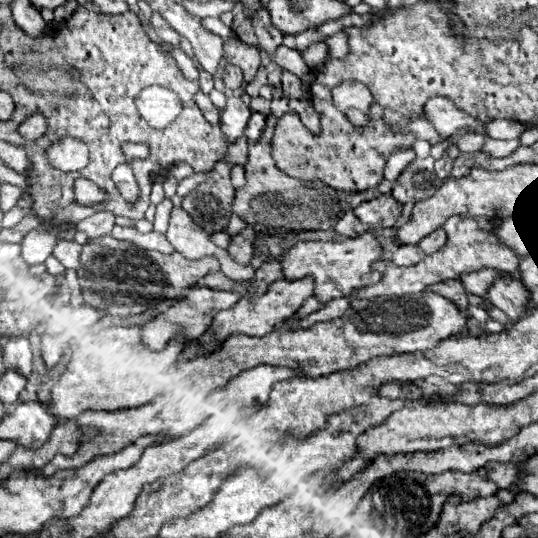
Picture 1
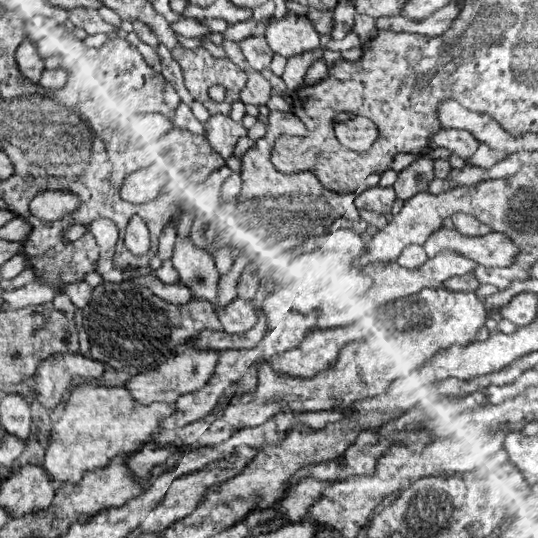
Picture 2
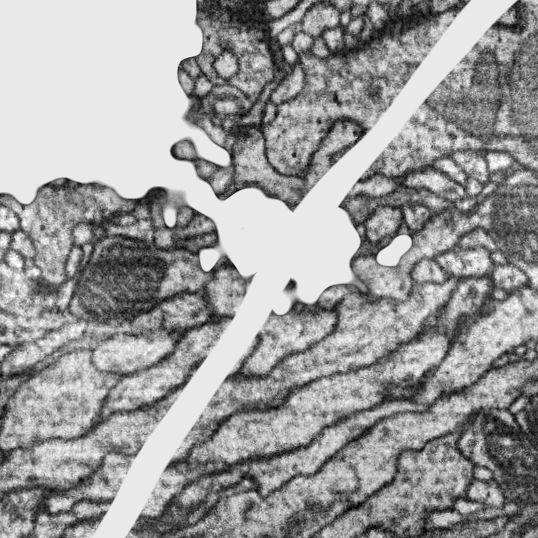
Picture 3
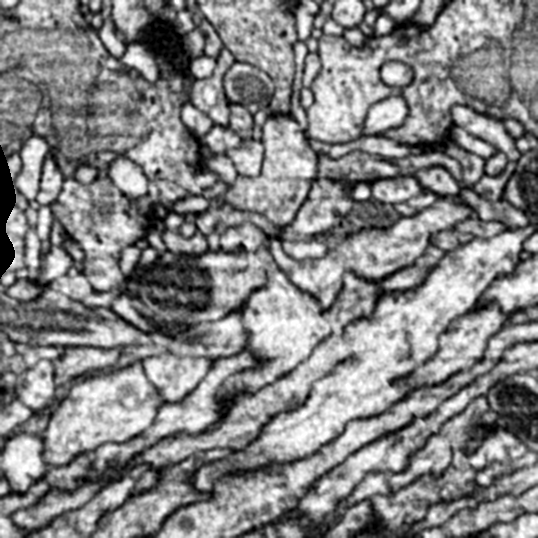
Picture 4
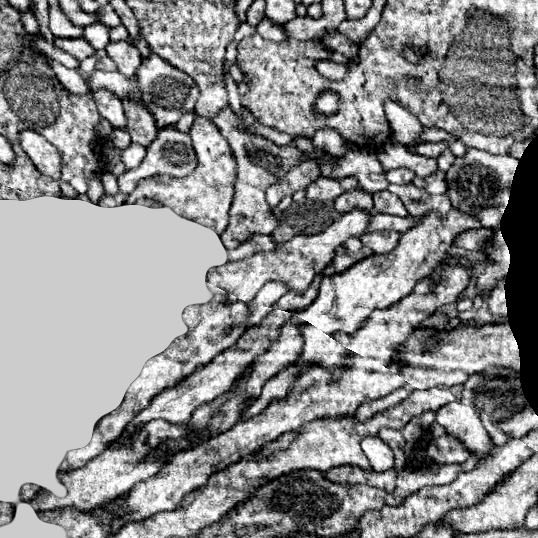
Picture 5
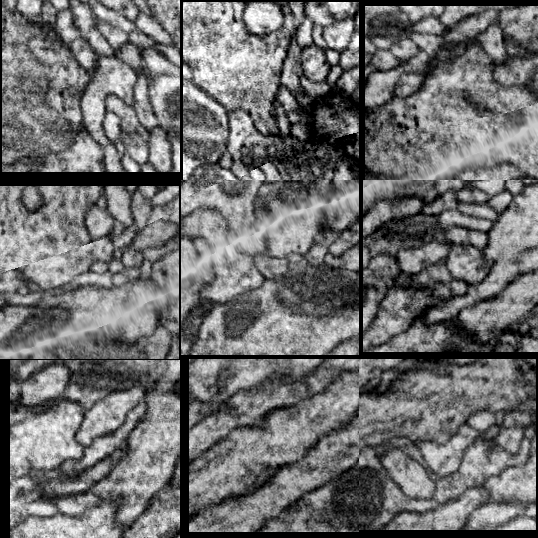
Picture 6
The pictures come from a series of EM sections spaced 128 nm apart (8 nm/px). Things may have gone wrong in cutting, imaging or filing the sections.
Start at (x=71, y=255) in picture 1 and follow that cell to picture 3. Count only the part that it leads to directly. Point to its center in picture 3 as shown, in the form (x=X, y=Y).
(x=83, y=233)

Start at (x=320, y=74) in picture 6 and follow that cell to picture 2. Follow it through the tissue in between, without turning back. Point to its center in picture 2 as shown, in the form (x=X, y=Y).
(x=294, y=34)

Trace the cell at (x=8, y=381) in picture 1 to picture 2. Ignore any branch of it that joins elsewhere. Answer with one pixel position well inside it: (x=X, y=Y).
(x=12, y=449)

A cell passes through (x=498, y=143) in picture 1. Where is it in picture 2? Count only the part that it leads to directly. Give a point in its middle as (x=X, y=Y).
(x=483, y=157)

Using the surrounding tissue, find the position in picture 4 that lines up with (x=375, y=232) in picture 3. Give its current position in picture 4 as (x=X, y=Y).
(x=385, y=193)

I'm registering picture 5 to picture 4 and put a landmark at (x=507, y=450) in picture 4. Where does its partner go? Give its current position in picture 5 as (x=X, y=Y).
(x=446, y=469)

